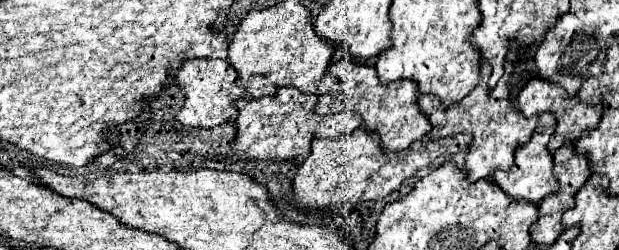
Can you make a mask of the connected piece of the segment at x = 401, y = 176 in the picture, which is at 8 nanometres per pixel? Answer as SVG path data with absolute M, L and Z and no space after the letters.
M358 128L352 134L338 138L314 138L308 158L298 166L292 182L292 204L304 212L316 212L340 204L356 204L368 200L384 200L396 192L404 180L412 178L420 168L430 166L440 154L456 154L466 150L470 136L454 136L444 140L444 152L440 142L414 142L402 152L386 154L380 150L380 142L374 132Z

